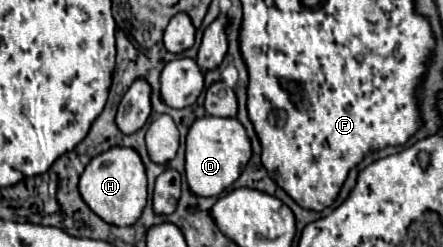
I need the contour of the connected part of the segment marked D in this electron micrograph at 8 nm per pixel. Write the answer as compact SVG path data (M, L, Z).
M198 118L186 138L186 180L194 194L198 196L218 196L242 174L248 160L252 158L252 144L246 128L238 118Z

